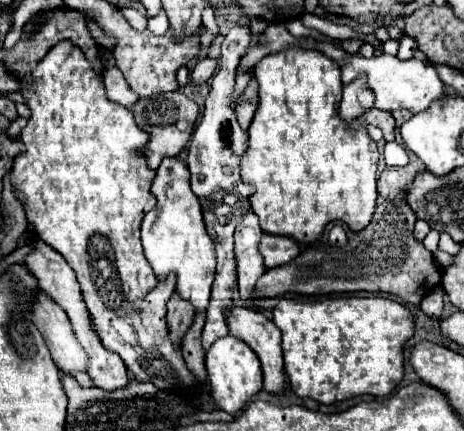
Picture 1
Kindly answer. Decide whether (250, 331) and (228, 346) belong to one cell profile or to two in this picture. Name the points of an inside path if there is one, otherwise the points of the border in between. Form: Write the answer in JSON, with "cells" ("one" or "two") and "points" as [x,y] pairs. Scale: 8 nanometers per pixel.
{"cells":"two","points":[[229,333],[248,344],[258,355],[264,375],[263,389]]}

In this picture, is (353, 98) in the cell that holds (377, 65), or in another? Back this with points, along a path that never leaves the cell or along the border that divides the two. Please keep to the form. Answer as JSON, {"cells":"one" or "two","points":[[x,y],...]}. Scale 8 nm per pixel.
{"cells":"two","points":[[345,85],[349,84],[361,73],[366,73],[367,87],[370,87],[371,91],[374,91],[375,94],[374,107]]}

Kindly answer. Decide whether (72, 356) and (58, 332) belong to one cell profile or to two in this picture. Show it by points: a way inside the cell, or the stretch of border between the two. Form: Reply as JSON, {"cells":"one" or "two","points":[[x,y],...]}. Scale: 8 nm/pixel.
{"cells":"one","points":[[68,344]]}

